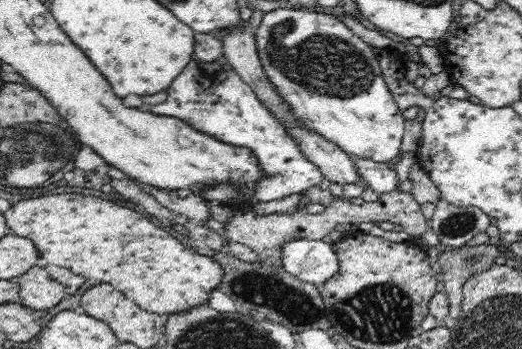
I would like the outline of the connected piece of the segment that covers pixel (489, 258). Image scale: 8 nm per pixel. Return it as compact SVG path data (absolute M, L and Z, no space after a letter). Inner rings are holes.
M492 245L462 246L451 252L441 251L439 263L442 266L440 279L444 281L446 295L449 301L450 317L461 317L463 300L463 285L468 277L474 273L486 271L493 267L493 261L501 254L506 253L506 247L500 248Z

